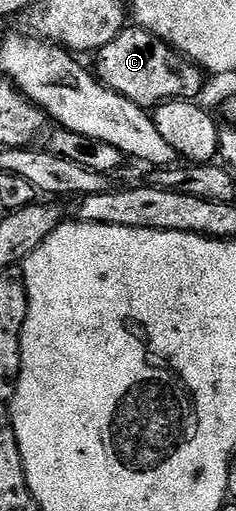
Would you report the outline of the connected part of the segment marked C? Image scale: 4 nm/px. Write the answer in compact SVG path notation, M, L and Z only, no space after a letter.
M134 24L128 25L113 40L109 40L109 44L105 44L105 48L101 48L94 58L93 70L99 81L144 108L176 100L195 100L203 90L205 74L200 67L155 34Z

